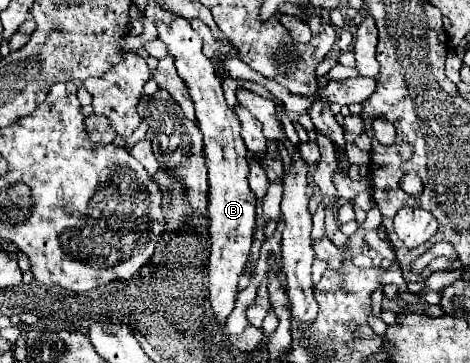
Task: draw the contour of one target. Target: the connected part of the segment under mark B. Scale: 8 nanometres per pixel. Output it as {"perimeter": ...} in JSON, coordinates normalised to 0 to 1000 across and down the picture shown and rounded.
{"perimeter":[[[372,44],[364,66],[334,66],[338,110],[355,121],[360,149],[372,160],[372,187],[394,220],[406,275],[415,281],[423,358],[432,369],[432,424],[445,463],[445,650],[449,650],[449,700],[445,700],[445,793],[457,793],[457,815],[445,815],[453,865],[466,898],[479,898],[483,871],[500,848],[504,826],[504,777],[517,755],[521,722],[538,672],[543,634],[543,567],[547,551],[526,507],[526,402],[513,380],[513,336],[496,314],[496,292],[479,281],[474,226],[457,198],[453,171],[428,143],[428,99],[406,83],[406,66],[394,50]]]}

